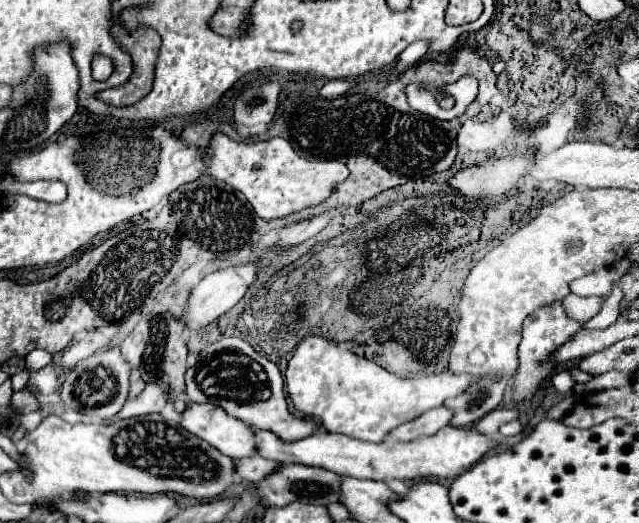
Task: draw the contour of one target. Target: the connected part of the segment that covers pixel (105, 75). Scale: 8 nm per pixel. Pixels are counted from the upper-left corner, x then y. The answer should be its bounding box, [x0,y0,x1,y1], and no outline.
[91,54,114,81]

